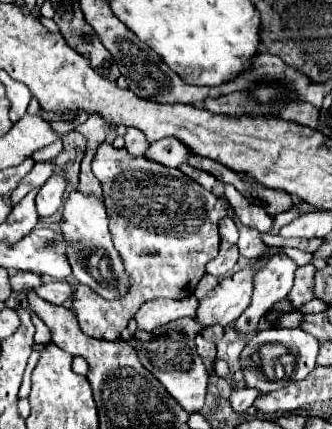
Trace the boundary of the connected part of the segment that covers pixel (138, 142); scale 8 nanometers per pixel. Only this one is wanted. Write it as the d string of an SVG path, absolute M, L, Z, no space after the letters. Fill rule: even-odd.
M128 128L128 132L124 134L124 148L128 150L128 154L132 154L132 156L142 156L148 146L150 146L150 144L148 144L148 140L144 138L144 134L140 134L140 130Z

